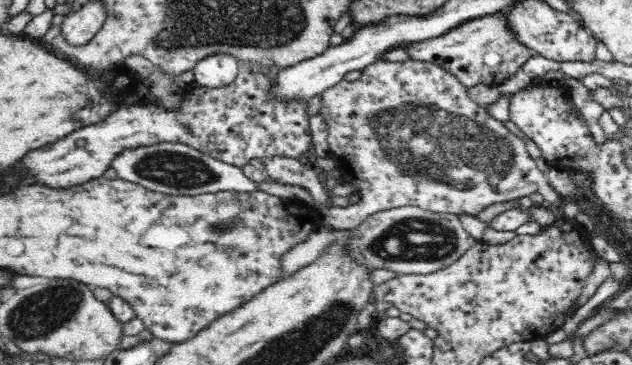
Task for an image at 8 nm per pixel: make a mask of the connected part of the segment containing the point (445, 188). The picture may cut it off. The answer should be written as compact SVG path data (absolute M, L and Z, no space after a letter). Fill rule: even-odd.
M407 59L401 62L390 62L376 60L374 63L361 69L360 77L355 81L340 80L334 87L326 89L320 95L321 108L320 116L324 118L327 125L327 142L329 145L329 156L336 161L337 170L352 183L360 197L360 202L356 205L337 207L333 205L319 206L318 211L322 218L322 225L336 230L354 229L360 225L368 216L379 211L396 209L400 206L416 206L434 213L451 213L457 216L468 214L476 216L480 211L484 211L492 204L504 203L518 200L520 197L529 196L531 193L543 195L544 203L552 205L557 209L563 209L567 200L562 198L550 184L548 177L538 168L534 159L530 158L528 150L522 139L513 135L503 123L489 117L486 107L476 104L468 96L467 87L462 85L454 75L442 66L430 62L414 61Z

